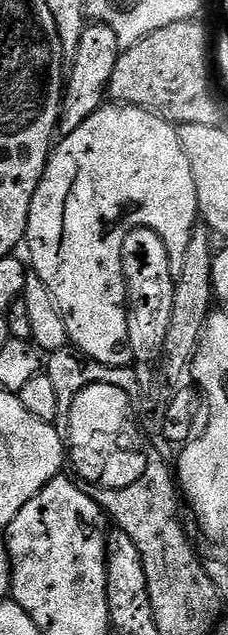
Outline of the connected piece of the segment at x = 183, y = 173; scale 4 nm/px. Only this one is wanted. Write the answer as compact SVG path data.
M106 103L101 106L99 111L95 111L95 115L91 115L91 119L87 119L87 123L80 125L76 131L64 134L49 154L49 162L45 165L45 174L35 191L35 199L31 203L27 249L29 245L30 258L28 257L28 260L31 262L32 272L39 279L43 279L43 283L49 288L55 299L57 310L60 311L63 323L67 327L69 345L99 363L107 363L111 367L132 366L134 358L131 345L128 342L128 311L126 309L128 289L125 286L123 259L121 258L124 239L133 229L150 229L157 232L166 245L172 264L180 267L183 257L187 255L187 245L191 243L191 235L198 225L199 210L195 195L195 175L191 175L191 163L187 163L187 155L183 151L183 143L179 143L176 128L165 118L149 109L141 109L138 105Z

